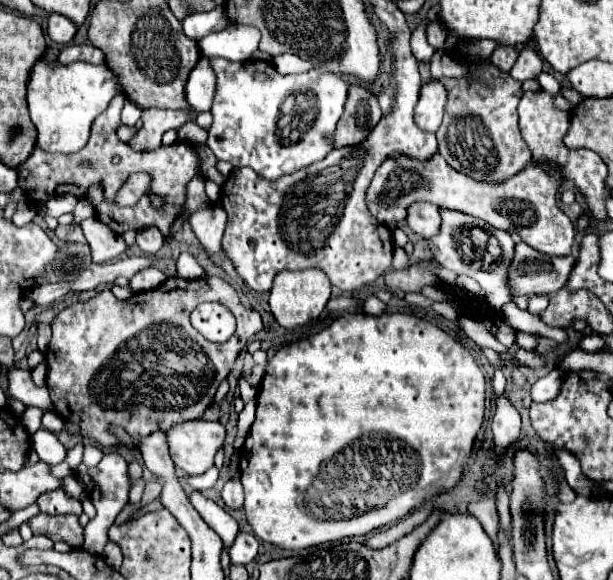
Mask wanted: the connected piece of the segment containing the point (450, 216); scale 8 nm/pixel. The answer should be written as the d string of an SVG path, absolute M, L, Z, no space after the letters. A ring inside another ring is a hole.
M439 210L443 218L441 232L429 240L429 248L433 252L433 258L447 270L453 270L457 274L471 276L479 282L487 296L487 304L493 310L499 310L511 300L509 290L509 266L513 262L515 254L515 242L509 232L495 230L487 222L473 218L463 212L453 210Z

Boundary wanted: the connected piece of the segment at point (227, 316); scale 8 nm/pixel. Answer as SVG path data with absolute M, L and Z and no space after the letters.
M203 302L191 312L193 328L211 342L227 342L235 334L235 318L229 308L217 302Z

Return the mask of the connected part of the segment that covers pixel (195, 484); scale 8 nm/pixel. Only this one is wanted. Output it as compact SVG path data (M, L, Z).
M213 466L213 468L209 468L205 474L189 476L187 482L189 482L189 486L191 486L193 490L207 490L207 488L211 488L211 486L217 482L217 478L219 478L219 470Z

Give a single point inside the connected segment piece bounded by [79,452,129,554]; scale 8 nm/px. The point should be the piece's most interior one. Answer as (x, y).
(107, 484)

